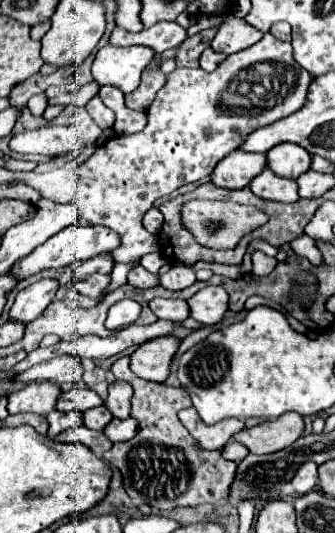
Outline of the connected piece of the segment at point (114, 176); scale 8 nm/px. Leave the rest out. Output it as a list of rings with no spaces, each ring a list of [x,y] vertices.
[[[266,33],[260,43],[250,49],[228,55],[220,67],[212,73],[204,73],[202,69],[174,69],[168,75],[166,85],[158,91],[152,101],[148,113],[148,125],[134,135],[114,135],[106,139],[84,163],[66,163],[58,169],[50,169],[50,173],[38,175],[34,185],[46,197],[62,197],[70,195],[74,203],[82,211],[82,219],[92,225],[104,225],[120,235],[120,245],[112,251],[114,263],[126,263],[136,267],[138,259],[146,253],[160,251],[158,237],[148,233],[142,227],[144,213],[154,205],[156,199],[170,195],[178,187],[194,181],[202,181],[210,177],[216,163],[224,159],[228,153],[238,149],[238,145],[258,127],[270,125],[282,117],[292,115],[306,103],[306,93],[314,77],[302,69],[292,57],[292,45],[276,39],[272,33]]]

